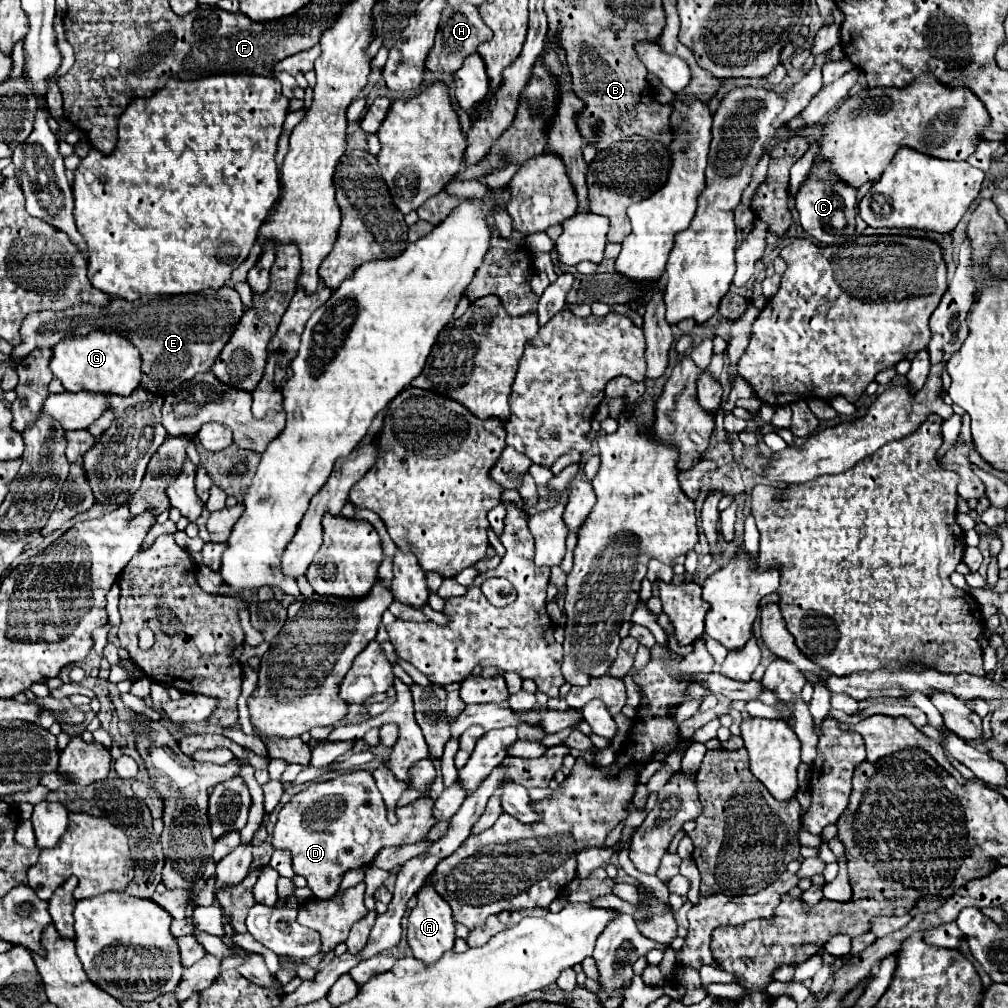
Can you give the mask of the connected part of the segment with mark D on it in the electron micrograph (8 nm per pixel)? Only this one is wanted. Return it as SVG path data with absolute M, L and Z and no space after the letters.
M360 769L338 775L330 781L310 783L304 791L294 795L278 813L272 845L276 849L290 849L296 875L306 877L308 887L318 899L328 899L334 897L340 879L348 869L372 863L380 849L424 841L436 823L432 817L432 805L434 801L430 797L422 797L397 808L398 822L392 825L386 819L386 805L372 773Z

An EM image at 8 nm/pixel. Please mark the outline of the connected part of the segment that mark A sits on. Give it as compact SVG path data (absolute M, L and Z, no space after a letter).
M432 877L426 879L426 883L420 887L420 891L416 893L418 903L416 907L410 911L408 915L408 945L414 953L416 959L424 961L424 963L434 963L436 959L442 957L444 951L452 949L454 939L456 939L456 925L454 925L454 917L452 917L452 909L450 905L436 893L436 889L432 889Z

